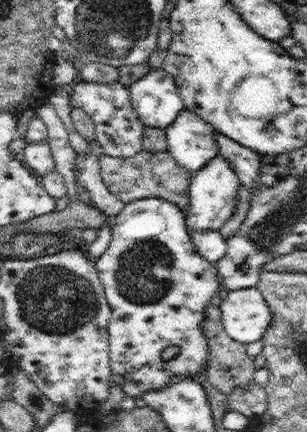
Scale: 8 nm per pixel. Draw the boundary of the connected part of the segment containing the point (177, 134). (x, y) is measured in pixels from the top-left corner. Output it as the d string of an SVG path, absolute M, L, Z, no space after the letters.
M186 108L165 130L167 150L190 175L202 169L219 153L216 128Z

